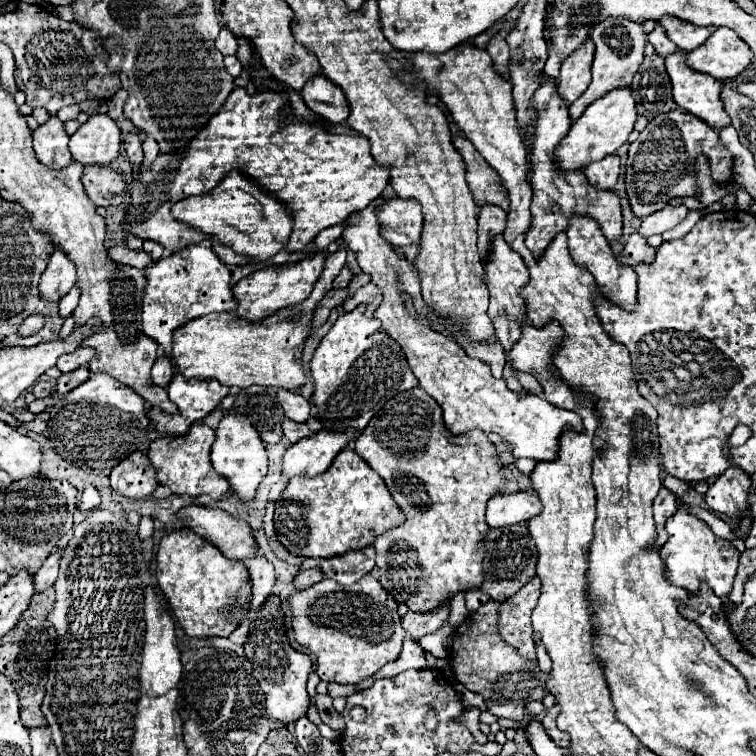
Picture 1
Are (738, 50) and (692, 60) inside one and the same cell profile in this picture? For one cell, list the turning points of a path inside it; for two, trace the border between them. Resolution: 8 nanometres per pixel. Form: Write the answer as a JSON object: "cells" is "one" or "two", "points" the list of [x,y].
{"cells":"one","points":[[738,51]]}

